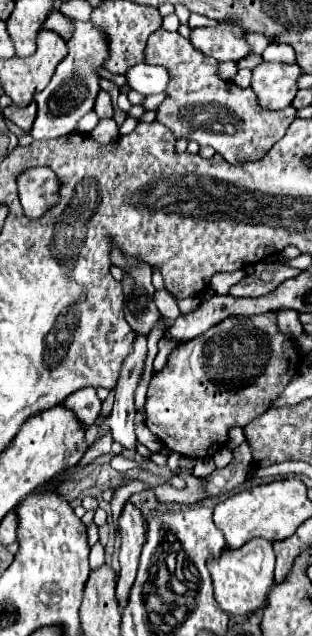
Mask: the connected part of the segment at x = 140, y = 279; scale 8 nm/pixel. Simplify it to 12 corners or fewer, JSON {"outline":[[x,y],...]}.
{"outline":[[118,249],[112,263],[126,269],[124,317],[148,335],[160,311],[148,265],[130,267]]}

